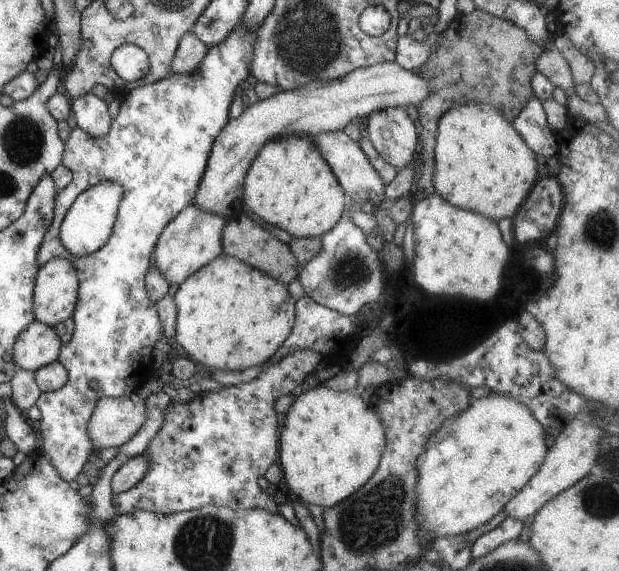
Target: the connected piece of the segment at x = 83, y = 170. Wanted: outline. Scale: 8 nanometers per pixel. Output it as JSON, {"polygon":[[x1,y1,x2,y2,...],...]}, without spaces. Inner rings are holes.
{"polygon":[[239,21,222,41,207,48,204,57,190,73,169,74,125,93,121,98,119,112,111,119,106,135,93,138,75,126,63,143,60,164,70,170,71,180,55,195,53,218,36,250,36,261,39,267,50,258,66,258,77,273,77,298,71,315,73,334,68,342,61,344,57,357,66,369,67,380,62,387,54,391,40,392,35,406,41,418,34,427,39,437,39,452,54,466,60,479,65,482,74,480,85,467,89,454,96,453,93,441,88,437,86,424,100,395,107,398,127,396,151,379,154,370,150,353,154,343,161,339,157,309,155,303,147,298,145,290,145,275,151,264,154,244,164,226,192,201,214,138,229,120,228,108,236,86,244,79,249,79,248,63,257,29,256,26,247,28,244,22],[100,180,117,182,123,191,110,237,107,237,102,247,90,255,76,257,62,245,59,225,78,194,98,185],[93,379,97,381,98,391,88,386,89,381]]}

